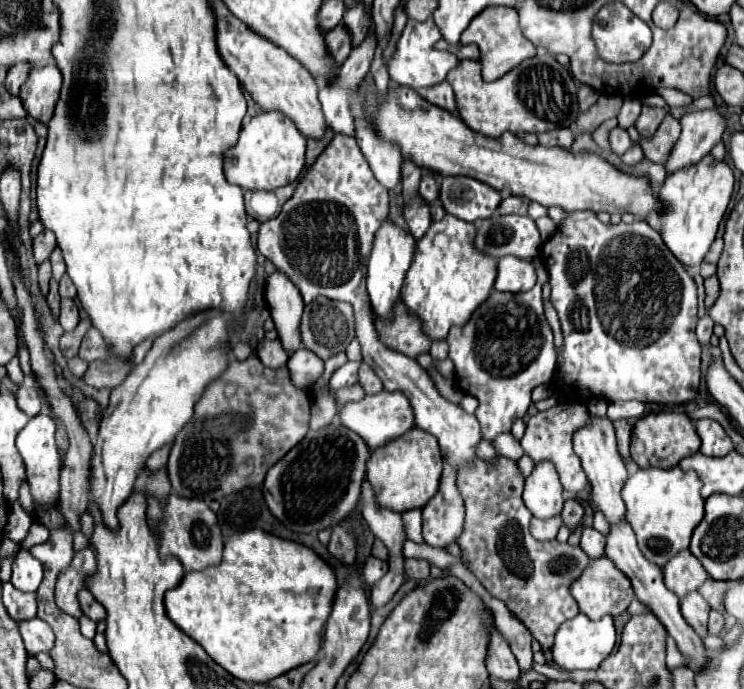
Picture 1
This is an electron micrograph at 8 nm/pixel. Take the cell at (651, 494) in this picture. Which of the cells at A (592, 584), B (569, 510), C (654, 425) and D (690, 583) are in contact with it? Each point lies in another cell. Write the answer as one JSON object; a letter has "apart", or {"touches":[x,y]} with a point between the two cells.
{"A":"apart","B":"apart","C":{"touches":[658,466]},"D":{"touches":[673,556]}}

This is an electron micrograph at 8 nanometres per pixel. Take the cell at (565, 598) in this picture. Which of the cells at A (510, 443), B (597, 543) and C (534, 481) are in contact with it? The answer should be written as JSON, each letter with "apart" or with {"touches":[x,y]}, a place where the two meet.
{"A":{"touches":[506,459]},"B":{"touches":[585,552]},"C":{"touches":[524,502]}}

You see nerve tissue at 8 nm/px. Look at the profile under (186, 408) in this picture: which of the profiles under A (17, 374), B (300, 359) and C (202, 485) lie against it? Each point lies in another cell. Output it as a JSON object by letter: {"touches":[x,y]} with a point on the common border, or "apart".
{"A":"apart","B":"apart","C":{"touches":[197,401]}}

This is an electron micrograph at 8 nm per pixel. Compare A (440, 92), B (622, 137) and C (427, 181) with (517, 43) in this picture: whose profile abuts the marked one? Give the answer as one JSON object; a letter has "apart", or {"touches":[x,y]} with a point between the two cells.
{"A":"apart","B":"apart","C":"apart"}

